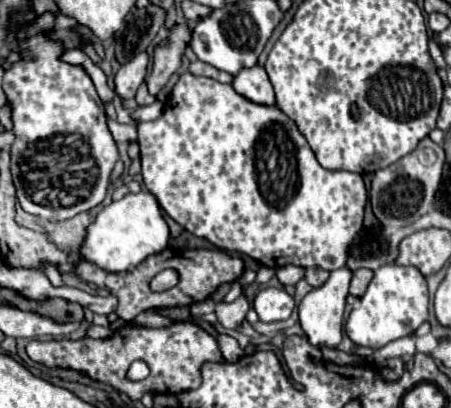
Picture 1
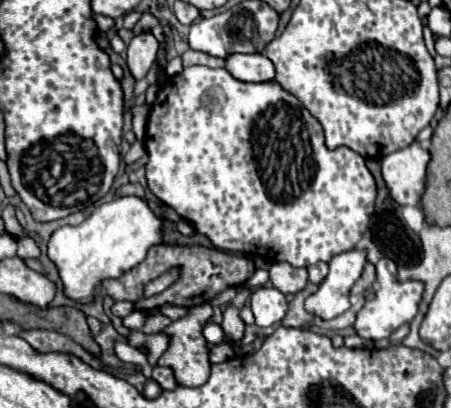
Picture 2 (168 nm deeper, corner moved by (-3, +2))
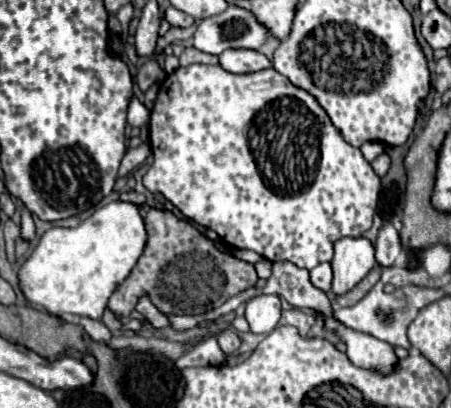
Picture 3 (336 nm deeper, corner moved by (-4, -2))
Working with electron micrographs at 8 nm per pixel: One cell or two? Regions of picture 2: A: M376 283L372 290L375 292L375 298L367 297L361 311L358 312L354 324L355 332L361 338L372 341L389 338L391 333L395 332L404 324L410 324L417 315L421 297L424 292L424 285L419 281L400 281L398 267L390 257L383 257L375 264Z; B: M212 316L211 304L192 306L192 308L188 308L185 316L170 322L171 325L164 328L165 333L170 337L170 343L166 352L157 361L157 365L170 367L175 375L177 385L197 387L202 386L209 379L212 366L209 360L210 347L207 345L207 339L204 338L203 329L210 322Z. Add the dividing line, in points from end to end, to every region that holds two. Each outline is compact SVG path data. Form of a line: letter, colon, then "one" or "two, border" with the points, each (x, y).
A: one
B: one

